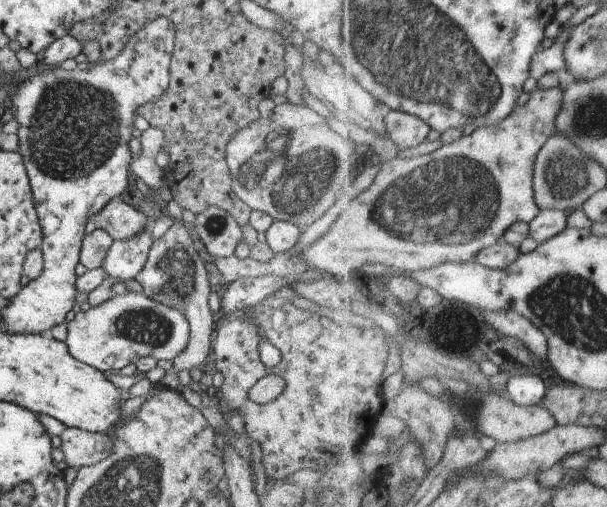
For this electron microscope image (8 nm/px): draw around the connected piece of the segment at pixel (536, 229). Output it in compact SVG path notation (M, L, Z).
M542 209L537 218L529 224L529 237L538 244L550 241L568 228L569 212Z

